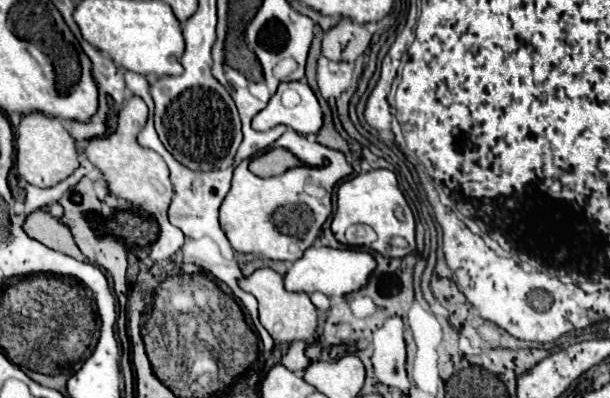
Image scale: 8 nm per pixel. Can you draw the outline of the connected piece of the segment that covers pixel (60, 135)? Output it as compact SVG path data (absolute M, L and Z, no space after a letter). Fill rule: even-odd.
M28 115L22 117L16 135L16 167L18 173L36 187L54 187L56 183L64 181L78 169L78 153L76 141L64 127L60 119L50 119L46 115Z

